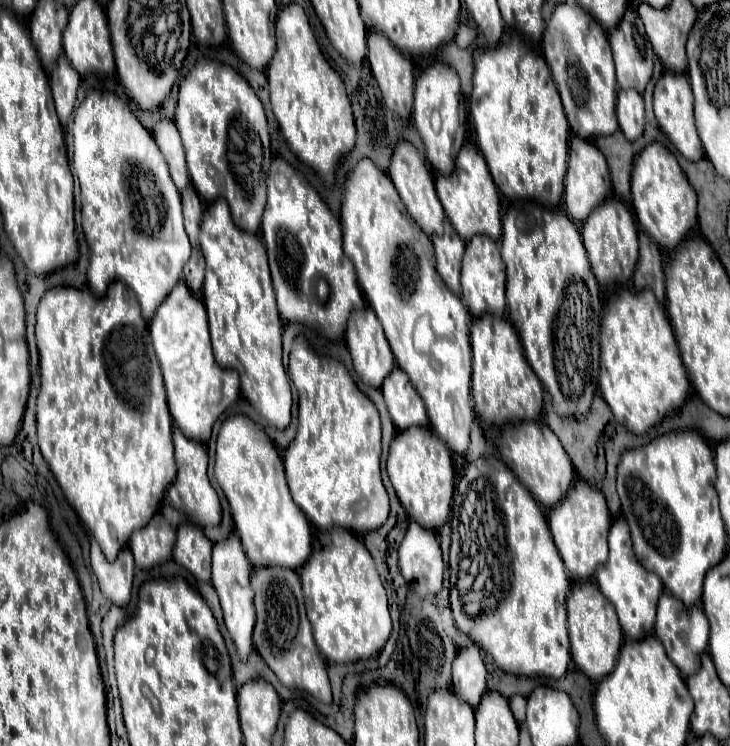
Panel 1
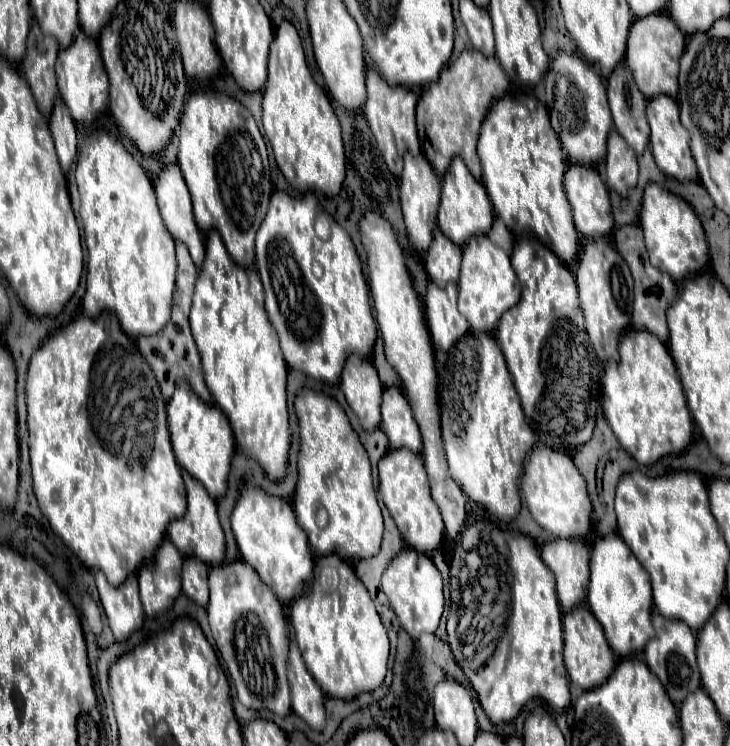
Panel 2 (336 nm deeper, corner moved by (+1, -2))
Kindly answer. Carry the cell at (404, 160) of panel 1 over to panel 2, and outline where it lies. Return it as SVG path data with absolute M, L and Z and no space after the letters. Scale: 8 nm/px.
M436 228L432 244L424 254L424 266L430 278L440 286L456 282L460 274L460 260L462 260L460 246L456 246L450 238L442 234L440 228Z

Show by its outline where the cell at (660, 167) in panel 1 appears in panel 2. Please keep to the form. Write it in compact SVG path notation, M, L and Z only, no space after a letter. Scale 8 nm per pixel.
M654 182L644 188L640 226L644 230L652 266L668 272L676 282L700 272L708 264L708 244L698 216L684 198L660 188Z

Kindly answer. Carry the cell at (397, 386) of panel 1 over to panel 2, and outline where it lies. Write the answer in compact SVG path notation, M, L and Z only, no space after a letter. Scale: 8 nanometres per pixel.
M386 388L382 394L382 428L390 438L390 448L410 448L412 452L420 454L422 438L400 388Z

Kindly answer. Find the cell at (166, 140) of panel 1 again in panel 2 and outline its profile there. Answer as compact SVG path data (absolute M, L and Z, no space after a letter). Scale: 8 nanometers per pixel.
M166 164L160 170L154 188L158 196L158 208L168 232L174 240L182 240L188 246L192 260L200 268L204 262L202 232L194 222L190 194L178 164Z

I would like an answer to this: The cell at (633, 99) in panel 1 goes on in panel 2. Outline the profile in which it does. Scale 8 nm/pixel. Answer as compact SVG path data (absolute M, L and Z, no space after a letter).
M612 130L608 136L608 154L606 154L608 186L618 194L626 196L630 188L638 182L638 162L636 152L626 144L626 140Z

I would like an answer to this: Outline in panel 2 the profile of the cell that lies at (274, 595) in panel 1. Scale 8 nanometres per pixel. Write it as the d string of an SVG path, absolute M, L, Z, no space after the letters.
M294 636L288 640L288 682L292 696L292 710L314 730L324 728L324 692L308 672Z

